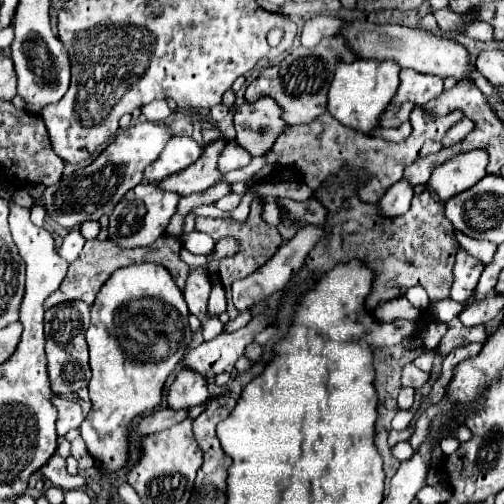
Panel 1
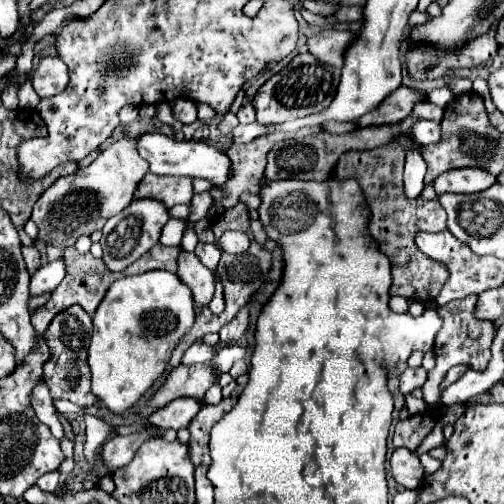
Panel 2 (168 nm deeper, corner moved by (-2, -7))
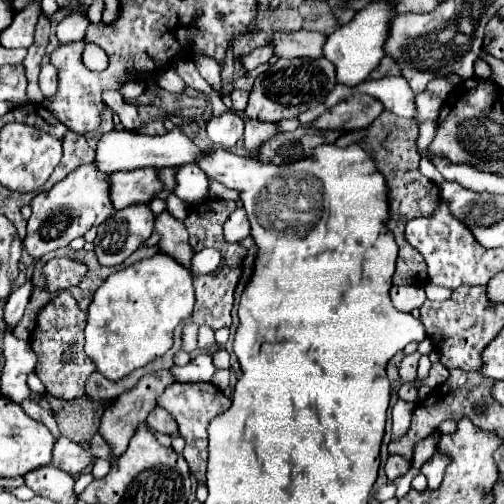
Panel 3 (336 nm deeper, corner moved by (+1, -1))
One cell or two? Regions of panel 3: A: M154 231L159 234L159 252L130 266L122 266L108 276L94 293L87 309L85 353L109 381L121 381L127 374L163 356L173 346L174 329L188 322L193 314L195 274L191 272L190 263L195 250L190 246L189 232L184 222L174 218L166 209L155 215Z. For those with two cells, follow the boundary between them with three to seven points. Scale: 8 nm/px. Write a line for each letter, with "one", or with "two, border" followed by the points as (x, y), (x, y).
A: two, border (159, 251), (166, 253), (189, 268)

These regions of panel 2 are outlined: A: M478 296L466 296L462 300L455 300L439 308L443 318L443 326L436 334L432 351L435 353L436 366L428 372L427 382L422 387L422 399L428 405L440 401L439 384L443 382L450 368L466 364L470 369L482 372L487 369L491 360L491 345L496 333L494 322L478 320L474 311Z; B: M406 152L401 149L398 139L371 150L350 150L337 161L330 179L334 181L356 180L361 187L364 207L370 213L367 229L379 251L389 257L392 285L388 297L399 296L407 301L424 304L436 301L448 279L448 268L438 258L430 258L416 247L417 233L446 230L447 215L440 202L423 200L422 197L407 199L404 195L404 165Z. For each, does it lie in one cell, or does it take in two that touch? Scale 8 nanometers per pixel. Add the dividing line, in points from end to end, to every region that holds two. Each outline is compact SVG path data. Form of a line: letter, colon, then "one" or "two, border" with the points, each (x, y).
A: one
B: one

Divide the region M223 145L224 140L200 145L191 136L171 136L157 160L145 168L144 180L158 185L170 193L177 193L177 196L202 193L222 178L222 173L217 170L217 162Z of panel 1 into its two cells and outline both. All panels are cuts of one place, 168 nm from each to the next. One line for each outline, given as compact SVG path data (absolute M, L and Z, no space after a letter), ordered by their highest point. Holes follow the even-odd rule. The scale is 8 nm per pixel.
M171 136L157 160L145 168L144 180L157 184L165 177L170 177L173 173L178 173L196 163L203 152L204 145L200 145L193 137Z
M224 140L205 144L200 160L170 177L165 177L156 185L170 193L177 193L177 196L189 196L206 191L222 178L222 173L217 170L217 162L223 145Z

